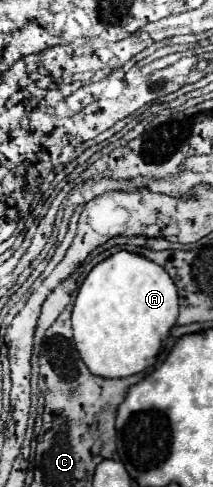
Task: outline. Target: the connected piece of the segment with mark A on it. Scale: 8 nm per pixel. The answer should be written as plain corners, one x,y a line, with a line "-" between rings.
117,252
99,262
85,278
73,304
73,338
89,372
105,378
139,374
157,362
179,314
177,286
155,262

